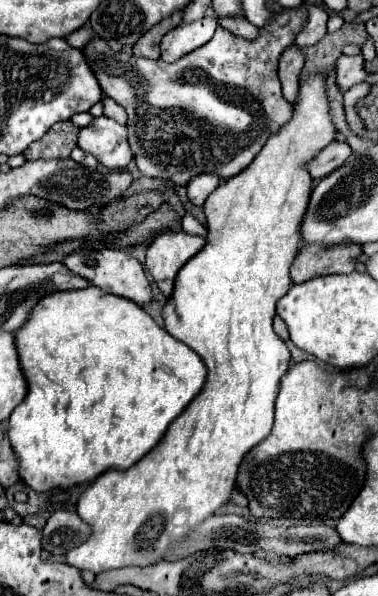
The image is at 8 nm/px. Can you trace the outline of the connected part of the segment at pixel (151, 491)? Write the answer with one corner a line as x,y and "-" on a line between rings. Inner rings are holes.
311,74
299,84
297,100
291,106
293,118
269,136
259,156
237,176
221,182
203,204
207,242
177,274
173,296
163,306
163,322
173,338
199,354
207,368
207,380
195,400
191,400
193,404
187,404
181,416
169,424
149,454
125,472
107,470
81,494
77,514
93,528
93,536
67,552
67,562
79,570
103,572
123,566
149,566
163,560
171,540
181,540
193,526
213,516
229,500
243,456
271,432
279,380
291,364
285,342
273,332
275,304
291,288
289,268
301,248
301,222
313,184
307,162
331,144
337,134
329,110
325,74

